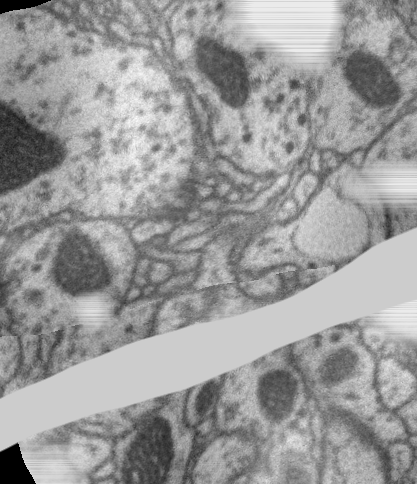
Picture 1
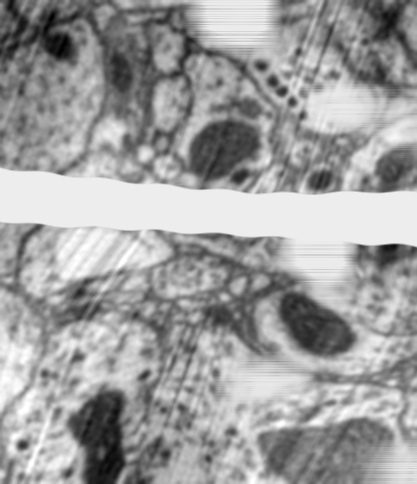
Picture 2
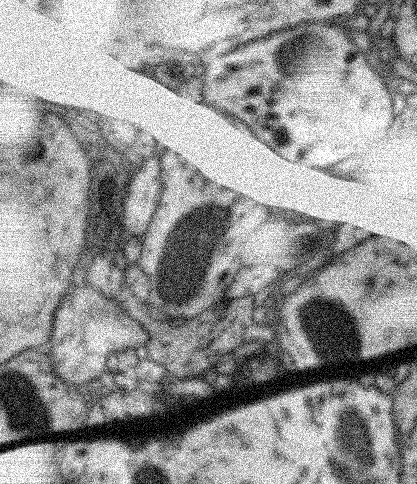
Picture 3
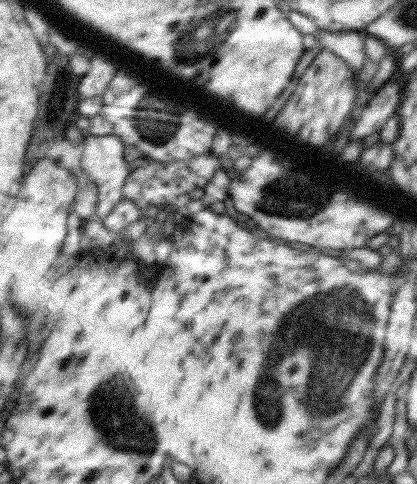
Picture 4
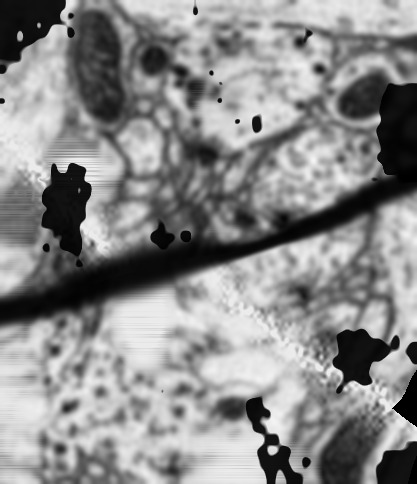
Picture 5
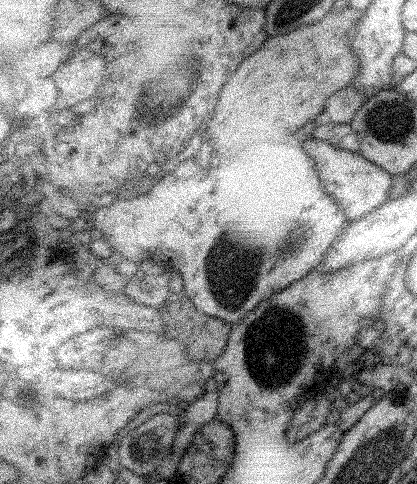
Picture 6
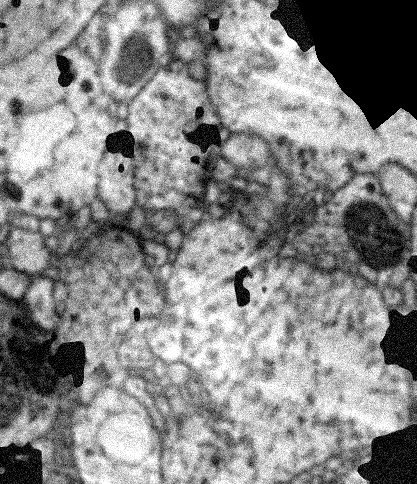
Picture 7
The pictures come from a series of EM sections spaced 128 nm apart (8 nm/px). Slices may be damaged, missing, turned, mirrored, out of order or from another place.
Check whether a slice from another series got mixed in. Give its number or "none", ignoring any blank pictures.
6

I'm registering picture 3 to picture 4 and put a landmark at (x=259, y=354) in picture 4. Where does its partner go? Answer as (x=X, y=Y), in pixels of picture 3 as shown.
(x=306, y=463)

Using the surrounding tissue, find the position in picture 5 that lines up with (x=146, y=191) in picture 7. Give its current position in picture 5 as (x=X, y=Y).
(x=251, y=186)

